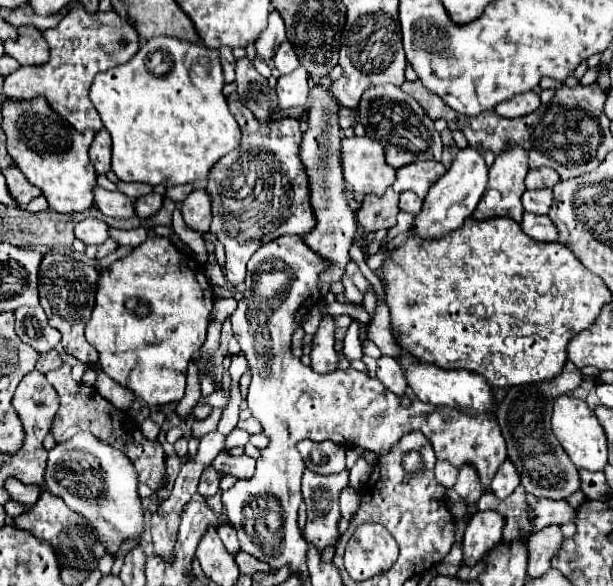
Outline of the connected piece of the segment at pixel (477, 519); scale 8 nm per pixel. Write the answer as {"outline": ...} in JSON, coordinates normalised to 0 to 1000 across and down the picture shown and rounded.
{"outline":[[[796,870],[770,877],[754,922],[757,962],[763,966],[780,962],[786,949],[819,922],[819,901],[822,901],[822,881],[812,874]]]}

